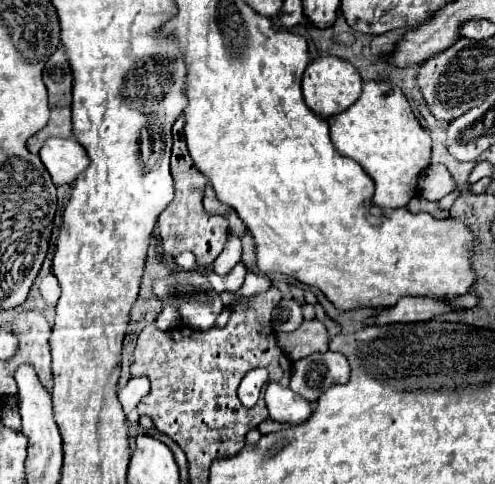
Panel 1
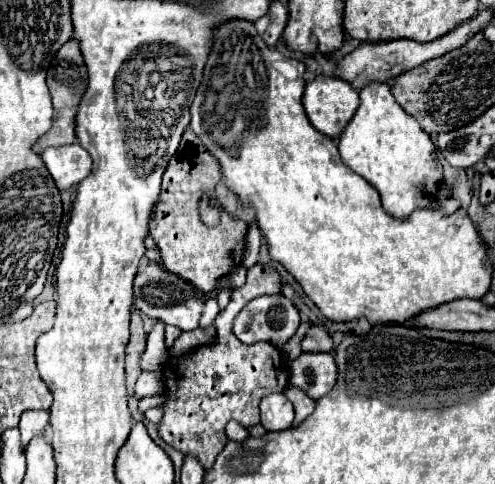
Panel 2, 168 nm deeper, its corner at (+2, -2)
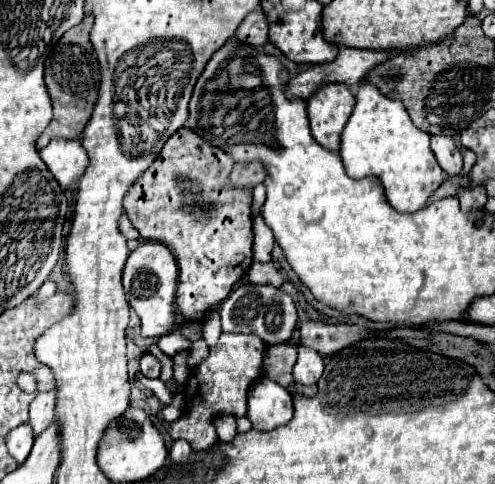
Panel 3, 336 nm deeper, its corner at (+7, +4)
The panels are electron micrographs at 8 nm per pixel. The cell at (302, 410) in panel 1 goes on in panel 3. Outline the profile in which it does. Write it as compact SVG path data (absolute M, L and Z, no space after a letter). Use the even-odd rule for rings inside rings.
M260 378L248 394L248 418L256 430L274 430L292 420L292 394L270 378Z

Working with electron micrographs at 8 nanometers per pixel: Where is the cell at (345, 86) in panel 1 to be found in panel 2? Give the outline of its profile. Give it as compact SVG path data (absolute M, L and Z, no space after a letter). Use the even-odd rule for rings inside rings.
M317 76L307 84L303 106L311 124L329 138L339 138L359 108L359 94L345 80Z

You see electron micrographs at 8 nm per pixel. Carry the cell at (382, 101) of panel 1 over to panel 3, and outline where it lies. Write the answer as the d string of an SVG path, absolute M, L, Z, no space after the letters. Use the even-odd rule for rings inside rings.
M362 84L356 106L342 132L340 156L348 176L376 176L382 180L388 202L398 212L420 210L440 186L440 164L430 150L430 134L416 128L400 100L390 100L374 84Z

